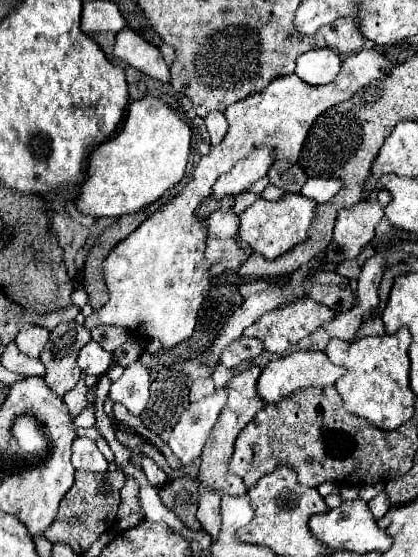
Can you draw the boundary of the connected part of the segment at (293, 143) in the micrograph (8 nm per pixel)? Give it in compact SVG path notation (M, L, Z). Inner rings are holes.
M375 48L371 50L361 50L355 54L349 54L339 70L339 76L327 84L327 86L307 86L303 80L299 80L299 76L291 74L291 76L283 76L283 78L275 78L275 82L271 82L271 86L265 92L247 96L245 100L235 102L233 106L229 106L225 110L225 118L229 122L229 130L225 134L225 138L221 140L221 144L211 146L211 152L207 156L201 156L199 164L193 170L191 180L181 188L181 192L177 192L173 198L167 200L167 204L163 204L151 218L147 218L133 234L129 234L123 242L119 242L109 256L103 262L103 276L107 282L107 292L109 292L109 302L93 312L89 318L85 318L85 324L89 330L99 326L99 324L111 324L111 326L123 326L129 332L135 332L137 336L147 336L153 340L159 340L163 344L163 348L175 348L177 344L185 342L191 338L193 328L197 324L197 314L207 298L207 292L211 290L211 264L209 260L205 260L205 238L207 238L207 224L205 220L199 220L195 216L195 208L211 194L211 188L215 184L215 180L221 174L227 174L231 170L231 166L239 160L245 158L253 148L257 146L271 146L277 150L277 160L285 158L289 162L297 162L301 146L307 138L307 132L313 124L313 120L325 112L327 108L345 102L347 98L351 98L359 88L381 80L389 74L389 70L393 68L393 64Z

